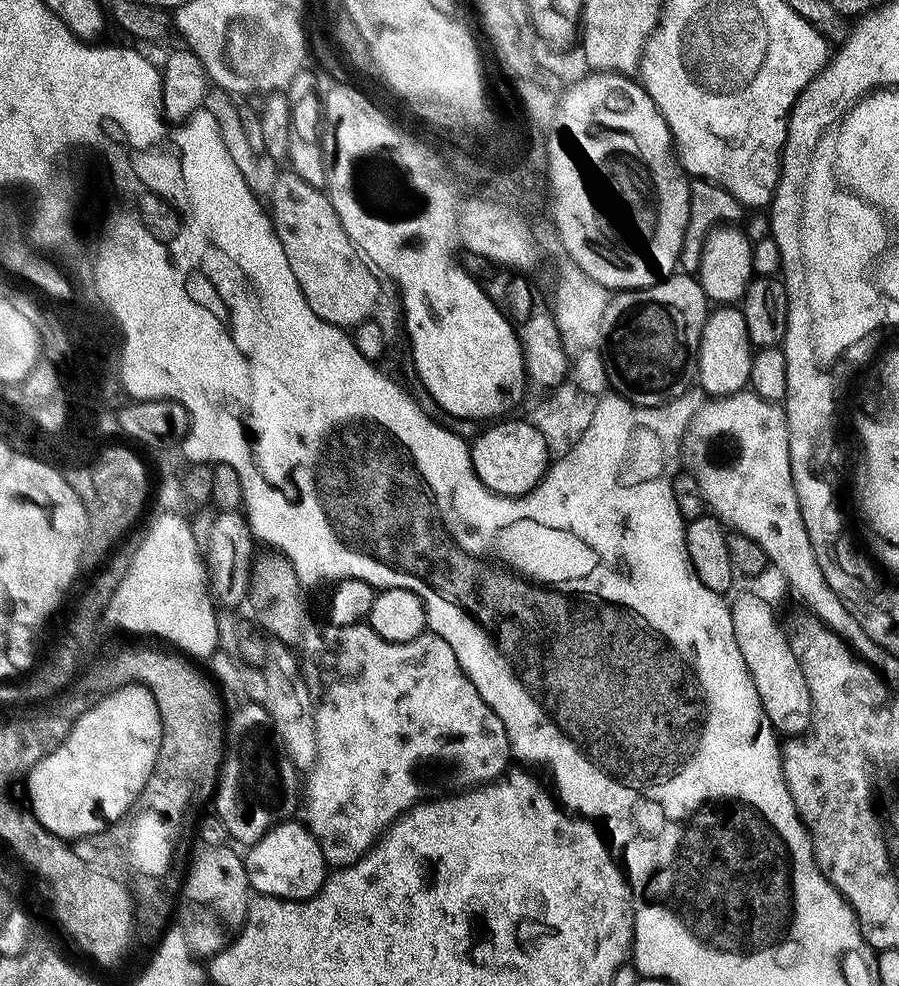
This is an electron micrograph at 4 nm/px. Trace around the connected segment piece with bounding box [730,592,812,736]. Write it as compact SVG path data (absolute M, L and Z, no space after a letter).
M746 592L733 599L730 607L735 641L758 691L764 713L774 728L784 728L785 735L803 735L811 727L812 703L800 660L792 648L787 631L780 626L771 604L758 594Z

